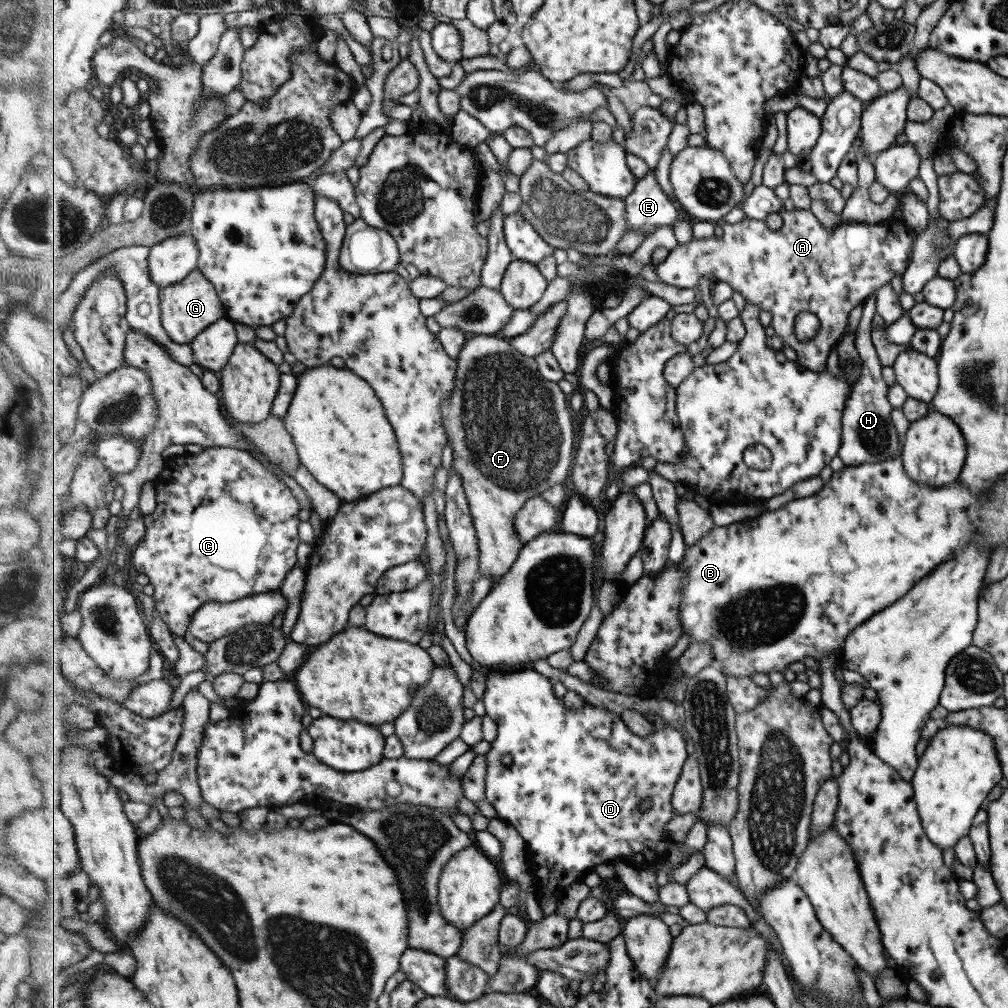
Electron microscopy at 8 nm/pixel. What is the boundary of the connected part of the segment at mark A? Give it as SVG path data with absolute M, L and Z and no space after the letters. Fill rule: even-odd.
M781 209L782 227L773 231L767 222L745 219L736 224L725 224L722 239L694 238L687 244L677 244L666 259L657 265L658 277L663 283L677 288L697 287L701 276L710 276L717 281L727 282L733 290L739 292L746 301L760 306L772 313L771 326L775 334L782 339L783 346L789 346L797 354L797 360L813 371L825 368L825 358L841 338L843 328L847 324L847 314L851 308L865 300L872 291L890 282L895 275L901 276L908 265L912 242L915 234L905 225L904 221L890 217L885 222L869 224L865 222L839 222L831 230L825 230L813 216L811 209ZM801 312L815 314L819 321L816 335L808 341L797 340L795 336L795 318Z

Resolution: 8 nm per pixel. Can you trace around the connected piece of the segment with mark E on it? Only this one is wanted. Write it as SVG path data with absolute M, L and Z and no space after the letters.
M654 169L638 179L634 192L625 198L628 220L626 232L639 230L649 236L660 226L673 228L677 224L679 210L669 197L660 185Z

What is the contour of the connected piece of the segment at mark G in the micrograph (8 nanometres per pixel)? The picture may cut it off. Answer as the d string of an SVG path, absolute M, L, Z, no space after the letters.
M199 268L181 282L160 288L160 299L163 326L177 344L190 345L205 329L222 318L227 318L226 308L216 286Z

